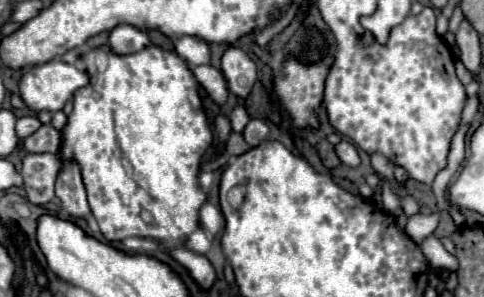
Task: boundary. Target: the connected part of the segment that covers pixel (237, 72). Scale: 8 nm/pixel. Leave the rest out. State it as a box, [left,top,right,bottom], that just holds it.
[221,45,257,97]

